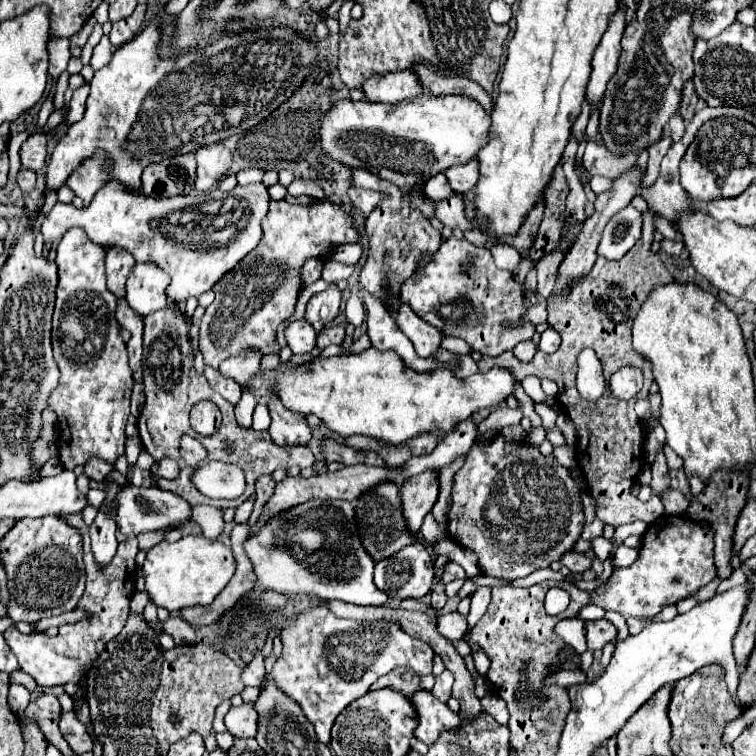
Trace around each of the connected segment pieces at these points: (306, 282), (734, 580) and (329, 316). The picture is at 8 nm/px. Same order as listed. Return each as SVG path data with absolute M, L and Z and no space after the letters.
M307 259L301 267L301 285L309 287L311 283L315 283L321 277L321 269L323 269L323 261L321 259Z
M741 568L734 569L731 576L719 584L716 592L725 592L737 585L743 584L747 580L747 576Z
M331 285L323 293L317 293L309 299L305 309L305 319L315 327L317 333L337 317L339 301L341 301L341 293L337 285Z

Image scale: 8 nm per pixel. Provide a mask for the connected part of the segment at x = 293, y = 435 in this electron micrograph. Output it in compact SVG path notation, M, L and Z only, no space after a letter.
M271 393L271 399L269 399L269 413L271 413L269 433L277 445L309 443L311 431L305 417L295 411L289 411L275 393Z

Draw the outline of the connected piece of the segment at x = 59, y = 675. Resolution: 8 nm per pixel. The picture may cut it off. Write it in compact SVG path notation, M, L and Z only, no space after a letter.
M59 515L67 525L79 529L83 535L83 561L85 561L85 573L87 573L87 585L85 593L77 603L77 609L85 609L91 613L91 617L81 619L73 625L61 625L59 635L55 638L47 637L44 633L25 635L17 631L15 627L9 627L3 635L11 651L15 653L21 671L29 673L39 685L51 687L51 685L65 685L65 683L79 683L79 679L87 673L89 665L99 657L99 653L105 649L105 645L119 635L123 629L127 615L129 615L129 595L135 593L135 577L137 577L137 565L135 555L139 551L137 537L129 537L123 543L119 543L117 553L113 561L105 567L99 567L93 559L87 525L81 515Z

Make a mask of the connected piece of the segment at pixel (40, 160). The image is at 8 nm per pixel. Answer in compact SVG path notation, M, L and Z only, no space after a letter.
M35 133L21 145L21 165L25 169L39 171L45 165L47 159L47 147L45 147L45 135Z

